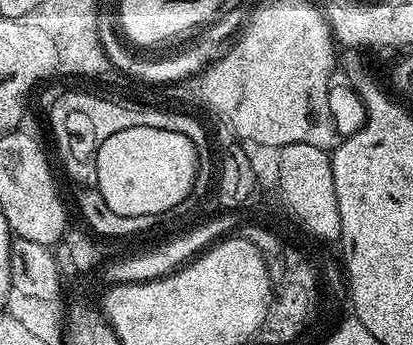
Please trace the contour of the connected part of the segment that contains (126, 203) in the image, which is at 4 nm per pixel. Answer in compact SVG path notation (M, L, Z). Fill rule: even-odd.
M133 132L114 139L100 150L98 176L99 193L107 208L118 215L137 212L158 212L158 208L170 208L174 200L186 196L194 171L192 144L180 142L179 136Z

